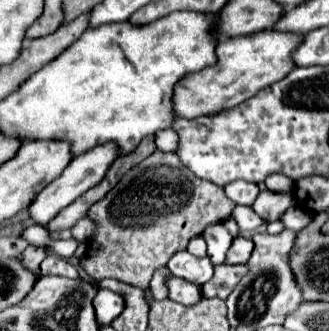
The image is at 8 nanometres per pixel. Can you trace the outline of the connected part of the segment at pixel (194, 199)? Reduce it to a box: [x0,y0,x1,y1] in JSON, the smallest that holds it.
[80,150,236,290]

